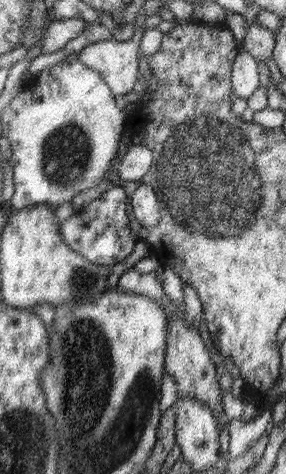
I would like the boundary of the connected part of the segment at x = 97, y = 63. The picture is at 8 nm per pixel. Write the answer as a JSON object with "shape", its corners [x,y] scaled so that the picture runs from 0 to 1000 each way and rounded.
{"shape":[[[510,40],[479,49],[476,63],[451,86],[367,84],[318,91],[269,112],[304,141],[353,154],[388,192],[413,207],[444,200],[465,179],[479,175],[486,146],[479,146],[479,103],[507,65],[521,57]]]}

